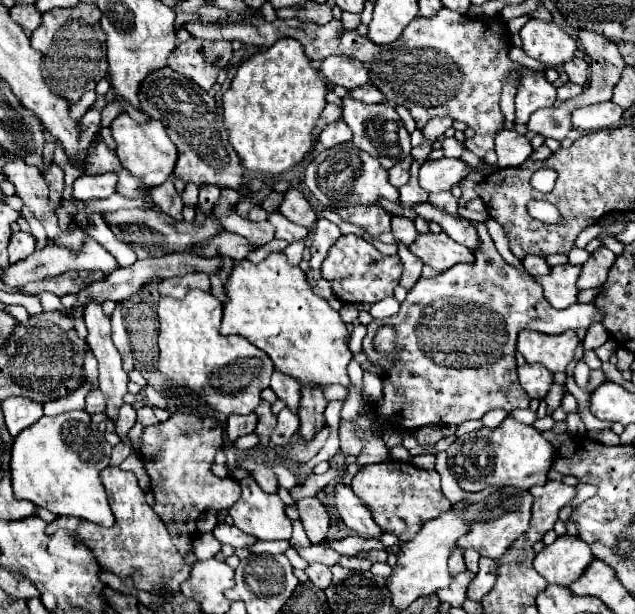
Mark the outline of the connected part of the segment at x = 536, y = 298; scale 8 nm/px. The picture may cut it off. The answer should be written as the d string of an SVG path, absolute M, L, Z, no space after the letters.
M474 222L474 228L480 236L480 250L474 252L476 262L474 264L456 264L454 268L438 274L436 278L422 278L418 284L408 292L406 300L400 306L400 312L396 316L374 320L368 324L368 334L364 338L362 350L368 354L368 358L384 368L384 358L378 356L374 350L374 336L376 328L392 326L396 328L398 344L402 344L402 356L384 368L384 396L376 404L374 418L358 416L358 426L364 430L372 430L376 434L382 432L386 424L396 424L396 428L402 430L416 430L422 426L446 426L446 424L462 424L466 420L480 420L486 412L502 408L502 410L516 410L516 408L528 408L528 394L522 390L518 376L516 376L516 338L520 330L538 330L546 334L560 334L566 330L588 330L592 324L602 322L604 312L594 306L594 302L588 304L572 304L566 310L556 310L544 300L542 288L536 284L536 280L510 264L502 260L498 254L486 224Z

